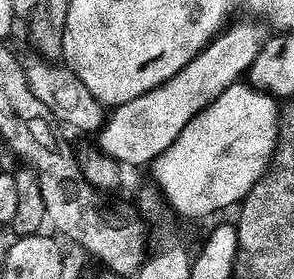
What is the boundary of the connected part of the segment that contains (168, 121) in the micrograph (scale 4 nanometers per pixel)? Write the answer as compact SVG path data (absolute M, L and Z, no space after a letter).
M255 21L234 23L232 22L225 30L216 35L189 65L185 65L185 68L169 81L163 82L157 89L149 90L140 97L135 97L133 101L114 108L98 132L97 145L99 149L124 166L127 164L137 167L152 164L155 158L175 142L189 120L193 119L205 106L217 99L227 87L238 82L250 70L257 53L263 47L263 41L269 37L268 28L262 22L259 22L260 24Z

